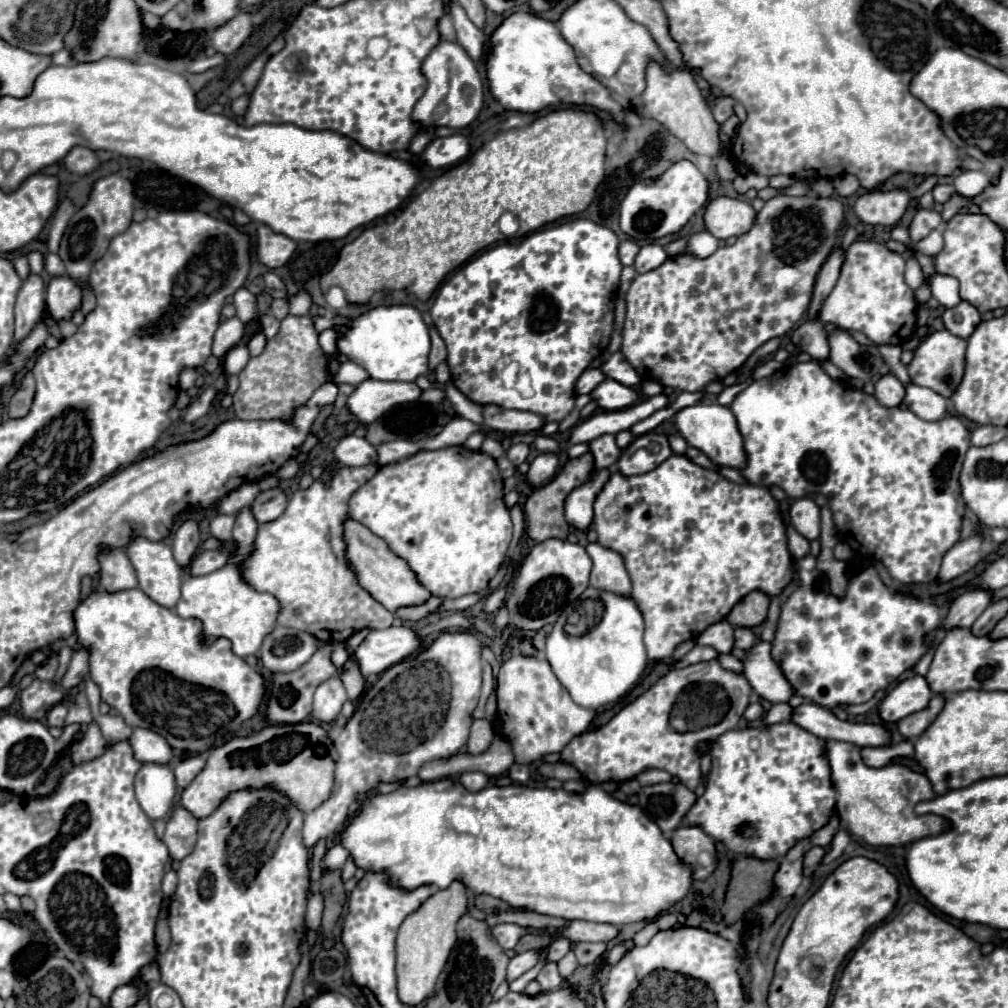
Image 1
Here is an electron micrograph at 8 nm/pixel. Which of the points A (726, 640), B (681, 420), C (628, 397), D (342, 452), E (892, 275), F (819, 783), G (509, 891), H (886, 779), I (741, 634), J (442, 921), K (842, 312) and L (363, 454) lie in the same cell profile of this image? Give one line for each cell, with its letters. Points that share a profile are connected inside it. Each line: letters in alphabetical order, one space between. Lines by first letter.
A
B
C
D L
E K
F
G
H
I
J

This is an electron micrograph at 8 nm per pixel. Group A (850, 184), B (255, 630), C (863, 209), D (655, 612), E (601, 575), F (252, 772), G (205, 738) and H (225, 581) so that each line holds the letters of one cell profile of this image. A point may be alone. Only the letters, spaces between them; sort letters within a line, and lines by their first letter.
A
B H
C
D
E
F
G

